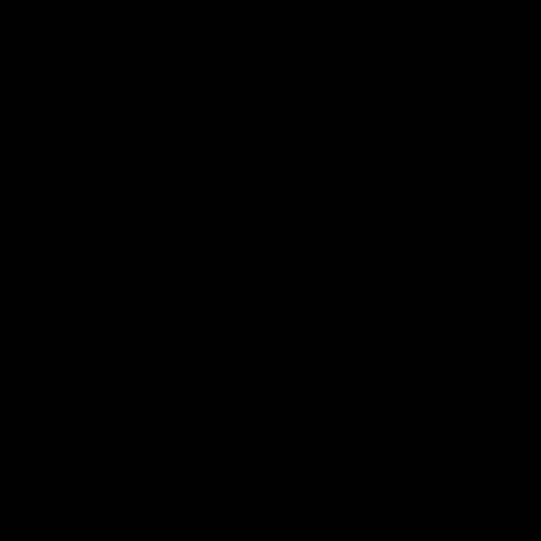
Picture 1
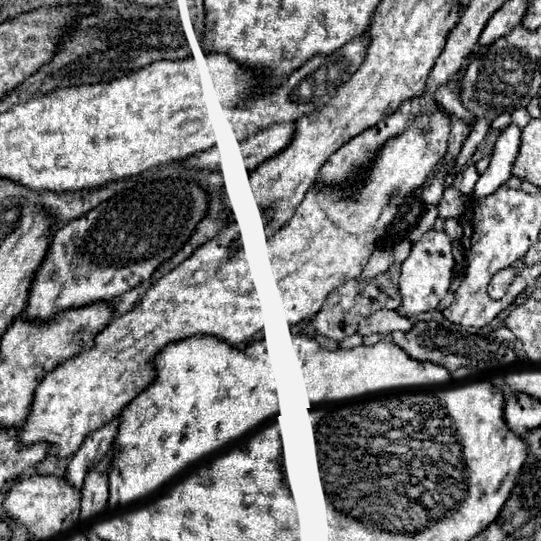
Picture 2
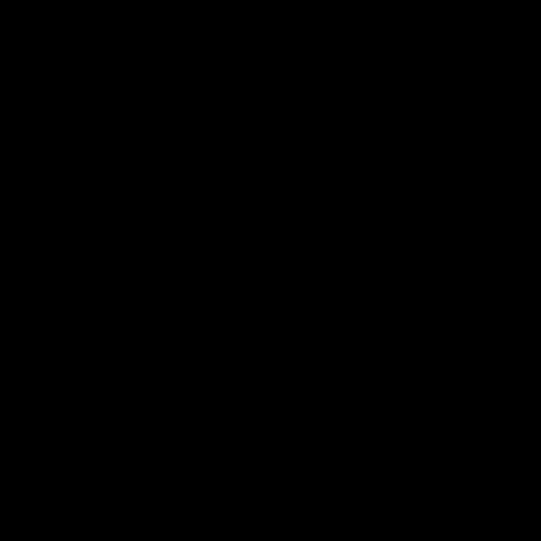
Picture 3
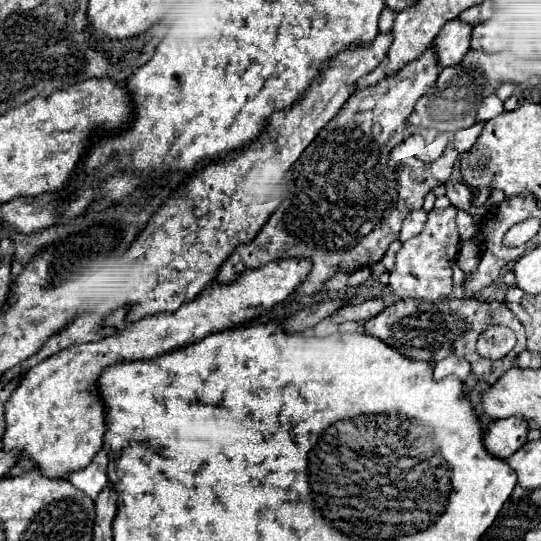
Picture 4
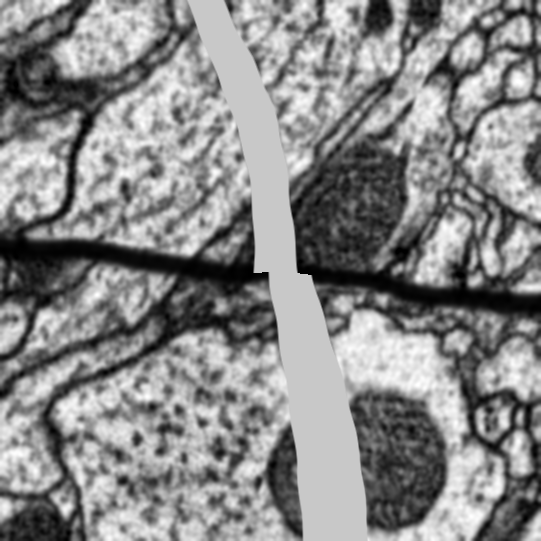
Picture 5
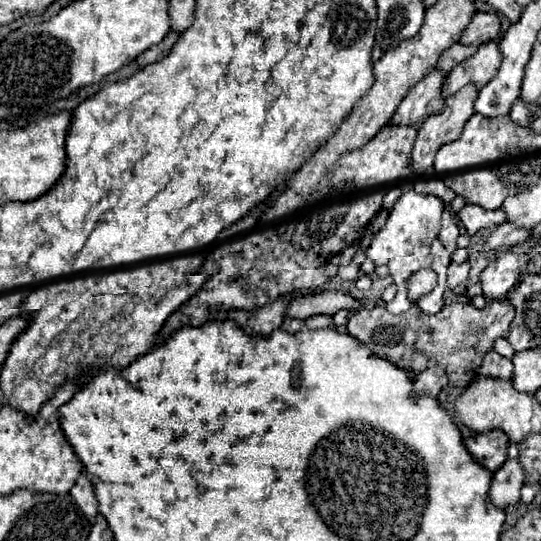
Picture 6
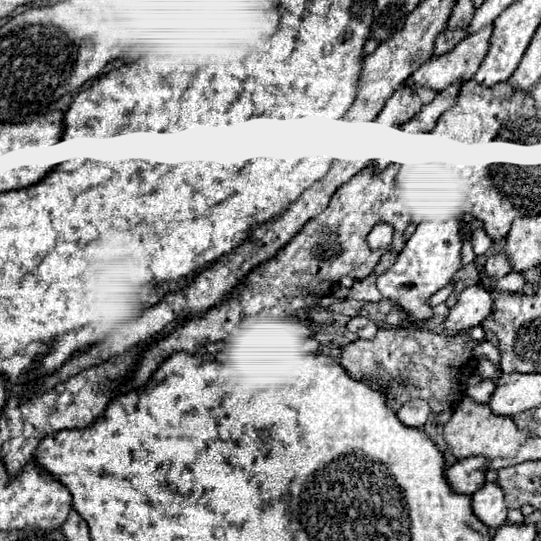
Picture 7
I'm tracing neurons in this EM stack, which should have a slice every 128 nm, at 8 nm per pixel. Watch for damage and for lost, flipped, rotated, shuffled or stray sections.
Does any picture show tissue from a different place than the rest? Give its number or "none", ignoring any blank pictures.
none

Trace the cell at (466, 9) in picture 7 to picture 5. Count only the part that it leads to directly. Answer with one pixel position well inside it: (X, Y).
(522, 0)

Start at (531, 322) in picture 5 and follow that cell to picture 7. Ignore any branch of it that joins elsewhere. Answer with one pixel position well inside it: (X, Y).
(479, 388)

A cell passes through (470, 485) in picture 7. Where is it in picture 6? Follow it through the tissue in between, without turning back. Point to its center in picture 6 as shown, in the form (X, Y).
(491, 450)

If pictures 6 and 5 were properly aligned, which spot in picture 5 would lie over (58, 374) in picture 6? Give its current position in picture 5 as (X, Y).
(37, 386)

